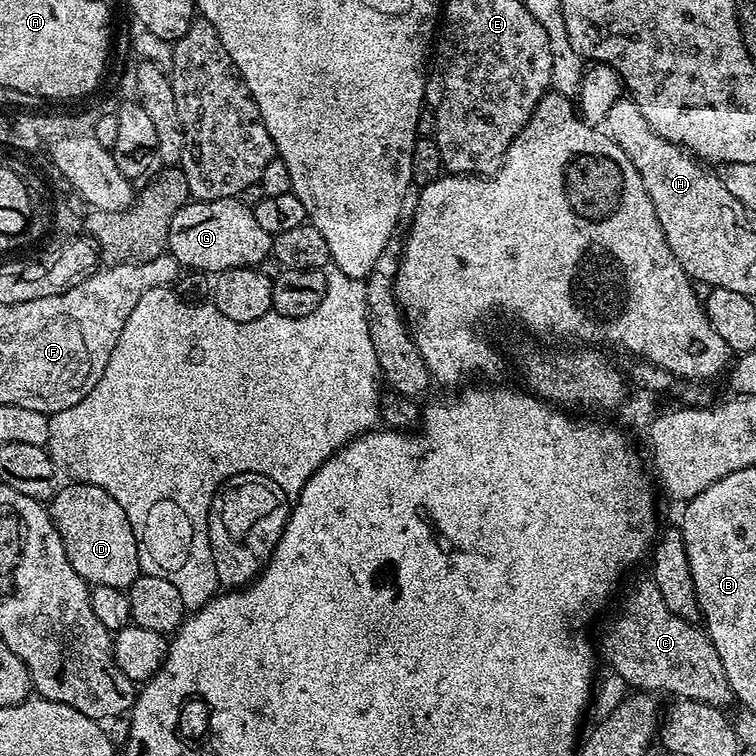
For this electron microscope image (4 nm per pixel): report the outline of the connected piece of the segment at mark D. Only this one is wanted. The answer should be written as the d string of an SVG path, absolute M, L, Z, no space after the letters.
M68 482L65 488L64 485L57 487L56 495L50 501L50 515L62 538L66 558L70 558L70 566L74 566L76 573L89 585L101 584L126 590L142 575L142 562L138 558L138 546L130 518L126 518L126 510L122 510L122 506L118 506L118 502L106 490L93 484Z

